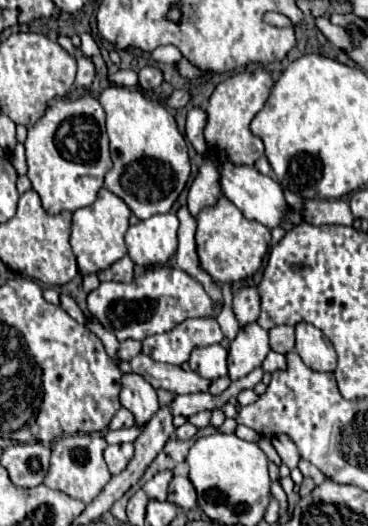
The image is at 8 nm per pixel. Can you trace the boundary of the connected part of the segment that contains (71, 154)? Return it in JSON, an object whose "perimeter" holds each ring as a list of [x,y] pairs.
{"perimeter":[[[91,96],[53,100],[45,110],[45,114],[33,126],[29,126],[29,136],[25,140],[25,154],[27,154],[27,166],[29,166],[27,176],[31,180],[33,190],[41,196],[41,202],[47,214],[59,214],[63,210],[75,212],[79,208],[93,204],[99,188],[103,186],[103,176],[111,164],[103,106]]]}

